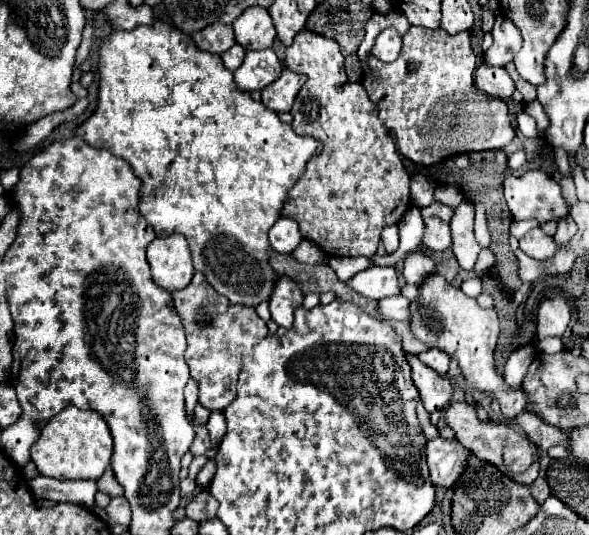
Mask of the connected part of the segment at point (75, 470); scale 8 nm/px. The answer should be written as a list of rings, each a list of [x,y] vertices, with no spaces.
[[[68,406],[68,410],[62,410],[62,414],[56,414],[50,422],[46,422],[30,454],[42,476],[56,480],[98,480],[110,466],[112,438],[100,414]]]

